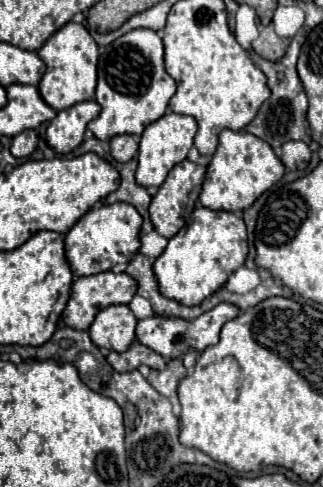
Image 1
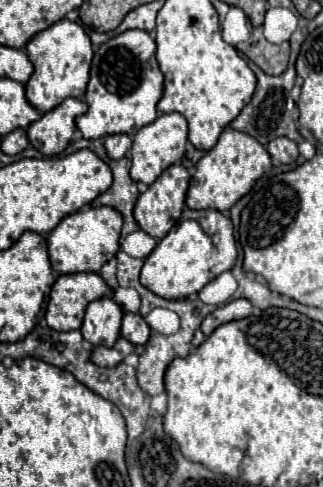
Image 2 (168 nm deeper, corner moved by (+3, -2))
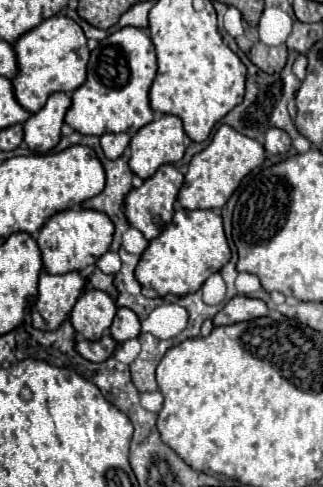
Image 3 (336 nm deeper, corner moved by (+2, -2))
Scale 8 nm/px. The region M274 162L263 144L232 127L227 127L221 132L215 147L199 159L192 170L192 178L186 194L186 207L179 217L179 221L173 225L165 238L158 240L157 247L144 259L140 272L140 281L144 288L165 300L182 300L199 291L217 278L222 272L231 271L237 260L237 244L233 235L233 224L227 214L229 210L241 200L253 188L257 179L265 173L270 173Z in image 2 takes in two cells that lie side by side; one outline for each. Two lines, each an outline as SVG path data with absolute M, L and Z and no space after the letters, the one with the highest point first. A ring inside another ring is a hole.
M227 127L221 132L215 147L208 150L193 168L186 194L186 207L227 213L238 200L250 192L257 179L270 173L273 166L275 164L268 150L256 138Z
M184 207L179 221L144 259L140 281L144 288L165 300L182 300L199 291L222 272L231 271L237 260L233 224L227 213Z

